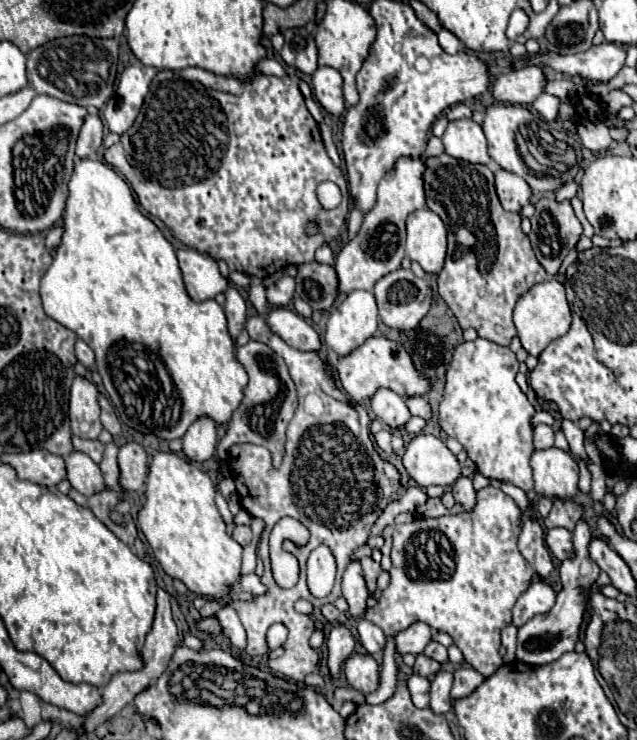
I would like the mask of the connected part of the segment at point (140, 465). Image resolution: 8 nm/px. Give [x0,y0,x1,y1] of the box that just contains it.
[118,441,148,493]

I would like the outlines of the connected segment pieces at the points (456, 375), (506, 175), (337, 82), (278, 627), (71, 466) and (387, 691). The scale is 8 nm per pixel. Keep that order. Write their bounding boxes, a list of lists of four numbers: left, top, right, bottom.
[[440,339,534,493],[494,169,532,213],[312,67,346,115],[266,623,288,649],[66,453,106,495],[366,637,396,705]]

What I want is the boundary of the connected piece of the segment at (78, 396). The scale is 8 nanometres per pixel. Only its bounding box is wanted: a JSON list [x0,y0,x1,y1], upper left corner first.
[70,377,102,439]

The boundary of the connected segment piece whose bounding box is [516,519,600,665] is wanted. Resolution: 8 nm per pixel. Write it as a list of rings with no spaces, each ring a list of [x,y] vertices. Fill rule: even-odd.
[[[580,519],[576,523],[576,529],[574,529],[574,551],[576,555],[572,559],[564,559],[562,565],[560,565],[560,579],[562,579],[562,591],[558,593],[556,597],[556,605],[548,611],[548,613],[542,613],[542,615],[536,615],[534,619],[530,619],[526,625],[522,625],[518,629],[518,649],[516,649],[516,659],[520,659],[522,663],[528,663],[528,665],[546,665],[546,663],[552,663],[556,661],[560,655],[568,653],[568,651],[574,651],[574,645],[578,643],[578,637],[580,637],[580,625],[582,625],[582,619],[584,619],[584,611],[586,611],[586,603],[588,603],[588,595],[590,595],[590,589],[592,585],[596,583],[598,575],[600,575],[600,569],[598,565],[590,559],[588,555],[588,543],[590,543],[590,537],[592,537],[592,531],[590,527],[586,525],[584,519]],[[584,561],[592,561],[590,567],[592,571],[586,575],[582,573],[582,563]]]

